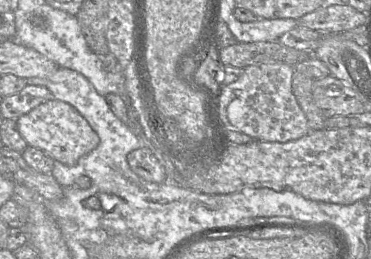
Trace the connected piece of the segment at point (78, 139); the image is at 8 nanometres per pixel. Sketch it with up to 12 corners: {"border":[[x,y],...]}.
{"border":[[57,99],[16,123],[28,146],[68,166],[99,144],[73,106]]}

